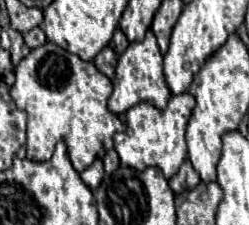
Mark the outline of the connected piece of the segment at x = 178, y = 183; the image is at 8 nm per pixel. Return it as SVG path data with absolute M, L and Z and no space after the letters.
M184 160L184 164L180 166L180 172L170 180L170 188L172 192L178 196L184 190L192 190L200 184L200 176L196 174L196 170L192 168L192 164L188 160Z

